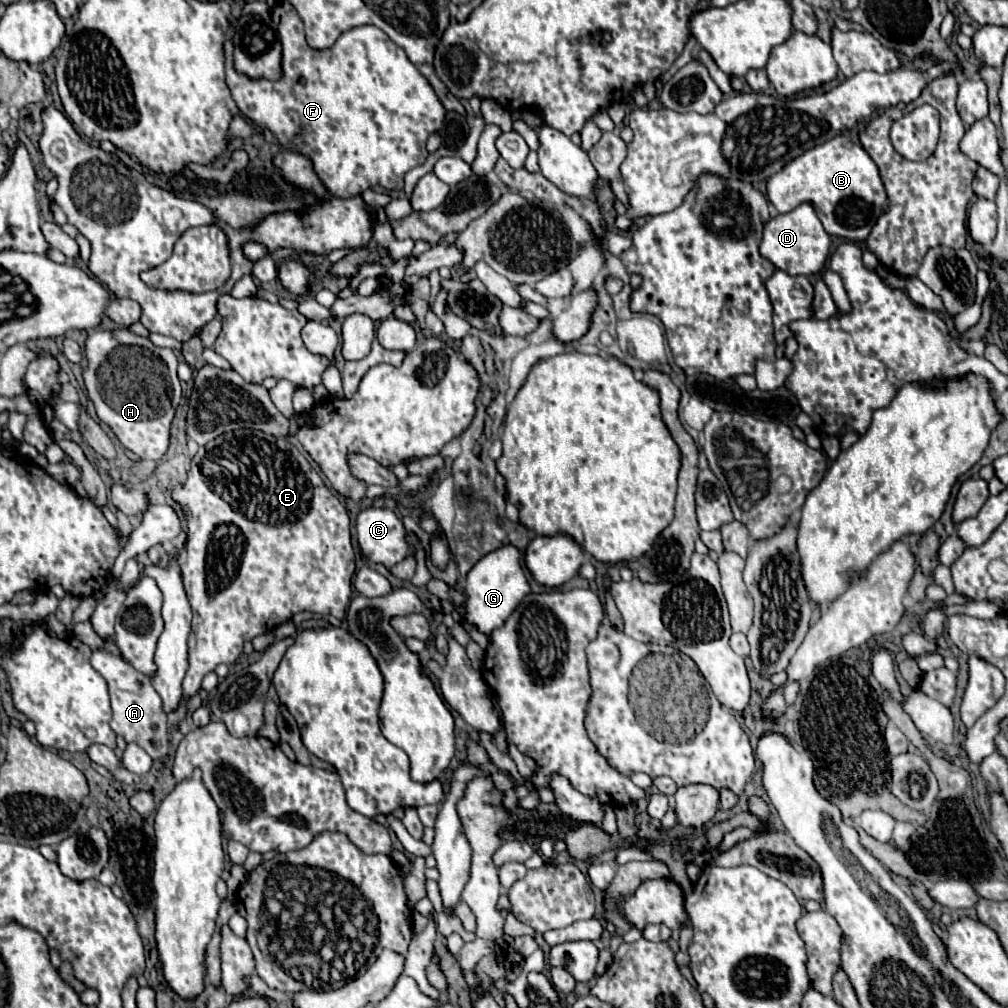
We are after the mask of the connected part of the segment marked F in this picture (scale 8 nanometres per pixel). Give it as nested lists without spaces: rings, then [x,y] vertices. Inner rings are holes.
[[[280,1],[276,5],[276,13],[280,15],[278,33],[282,41],[282,79],[250,79],[240,75],[232,65],[232,43],[226,41],[226,85],[232,91],[232,97],[248,119],[258,125],[268,127],[280,141],[282,147],[298,149],[314,161],[314,169],[326,189],[342,199],[350,199],[360,195],[362,191],[382,185],[390,191],[400,191],[404,183],[404,175],[422,165],[428,157],[426,141],[434,131],[440,131],[444,125],[446,109],[432,91],[432,85],[424,79],[414,63],[406,57],[406,53],[388,39],[388,35],[374,27],[362,25],[346,31],[338,37],[334,47],[328,49],[310,49],[304,39],[304,25],[298,11],[288,3]]]

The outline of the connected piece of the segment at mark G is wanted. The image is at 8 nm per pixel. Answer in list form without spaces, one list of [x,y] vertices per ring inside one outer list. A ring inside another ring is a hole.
[[[504,545],[480,559],[476,567],[466,575],[466,603],[464,603],[464,619],[474,625],[480,633],[490,635],[496,627],[502,627],[510,613],[518,607],[524,595],[530,593],[528,581],[518,561],[518,551],[512,545]]]

